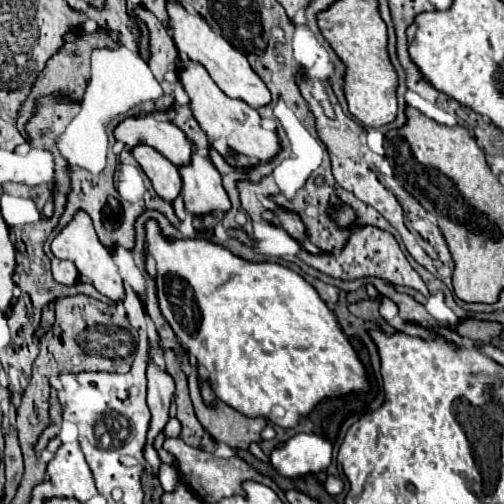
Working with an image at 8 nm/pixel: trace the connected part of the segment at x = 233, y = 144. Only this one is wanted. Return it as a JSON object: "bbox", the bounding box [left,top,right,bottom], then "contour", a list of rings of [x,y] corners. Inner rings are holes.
{"bbox":[177,60,279,162],"contour":[[[179,60],[177,62],[177,76],[183,86],[183,90],[189,96],[189,106],[193,112],[193,118],[201,126],[201,130],[211,138],[211,140],[221,140],[229,148],[233,148],[237,154],[243,154],[251,160],[257,162],[267,162],[279,152],[277,144],[277,134],[271,130],[263,130],[259,124],[259,114],[255,108],[245,104],[243,100],[229,98],[207,74],[203,64],[193,62],[193,60]]]}

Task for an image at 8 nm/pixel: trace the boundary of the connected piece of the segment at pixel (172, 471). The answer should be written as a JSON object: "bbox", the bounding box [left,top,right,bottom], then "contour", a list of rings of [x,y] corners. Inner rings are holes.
{"bbox":[158,463,179,492],"contour":[[[162,463],[159,468],[158,479],[164,492],[172,492],[176,489],[179,476],[177,470],[168,464]]]}

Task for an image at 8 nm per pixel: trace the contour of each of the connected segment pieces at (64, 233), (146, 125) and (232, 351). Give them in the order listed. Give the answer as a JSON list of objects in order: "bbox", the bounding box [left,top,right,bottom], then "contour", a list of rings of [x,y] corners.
[{"bbox":[51,210,123,302],"contour":[[[81,210],[75,212],[73,220],[51,240],[51,252],[59,260],[71,260],[79,270],[79,280],[81,282],[93,284],[103,296],[111,298],[113,302],[123,298],[123,282],[121,282],[119,270],[117,270],[117,266],[111,258],[111,252],[101,244],[87,212],[81,212]]]},{"bbox":[113,114,191,166],"contour":[[[137,114],[125,118],[115,126],[113,136],[129,148],[137,144],[149,144],[177,166],[187,164],[191,158],[191,142],[187,136],[175,124],[157,120],[153,114]]]},{"bbox":[145,218,369,428],"contour":[[[149,218],[145,222],[145,242],[147,242],[149,256],[155,260],[155,284],[157,284],[157,298],[161,304],[161,314],[165,316],[169,326],[173,328],[175,336],[183,344],[183,348],[197,358],[199,366],[203,366],[207,370],[205,374],[207,374],[217,398],[223,400],[225,404],[237,408],[245,416],[263,416],[281,428],[293,428],[293,426],[297,426],[299,418],[303,414],[309,414],[313,410],[313,406],[317,402],[321,402],[325,396],[343,396],[349,392],[365,392],[369,388],[365,368],[359,362],[347,336],[337,326],[335,314],[325,306],[325,302],[319,298],[315,288],[303,276],[293,272],[291,268],[281,266],[281,264],[273,264],[273,262],[249,262],[249,260],[233,254],[229,248],[215,244],[211,240],[197,240],[197,238],[175,240],[175,238],[169,238],[161,232],[157,220],[153,220],[153,218]]]}]

